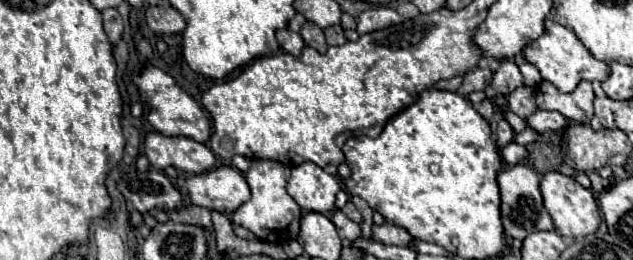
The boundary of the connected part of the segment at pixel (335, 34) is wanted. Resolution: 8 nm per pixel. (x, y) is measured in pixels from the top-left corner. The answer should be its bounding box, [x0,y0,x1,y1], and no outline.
[325,25,347,45]

